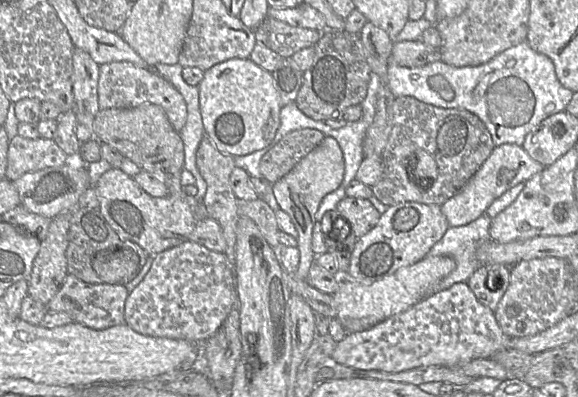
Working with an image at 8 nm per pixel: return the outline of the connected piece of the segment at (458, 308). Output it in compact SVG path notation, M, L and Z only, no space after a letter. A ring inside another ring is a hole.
M462 282L431 294L408 310L392 316L372 328L348 333L336 345L331 358L339 364L354 369L388 373L427 366L458 368L474 359L491 358L496 352L508 348L508 340L509 338L502 332L494 312L482 305L467 283Z

